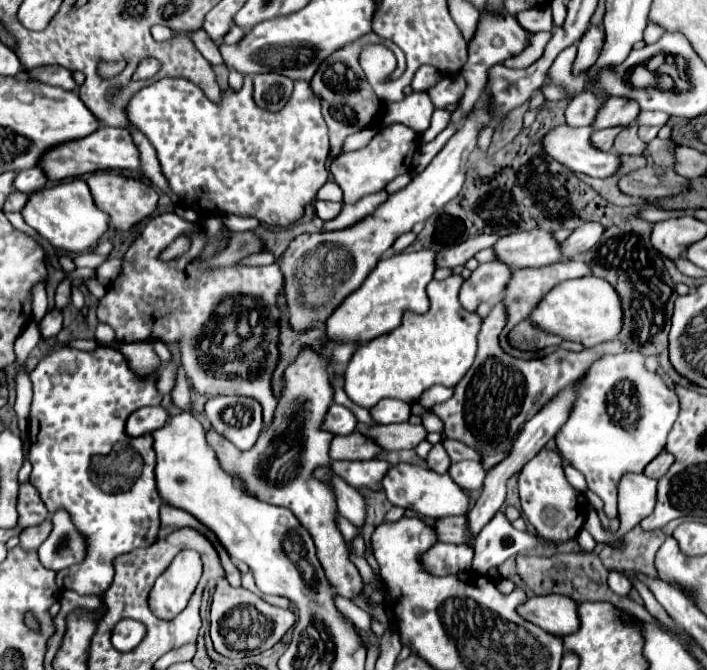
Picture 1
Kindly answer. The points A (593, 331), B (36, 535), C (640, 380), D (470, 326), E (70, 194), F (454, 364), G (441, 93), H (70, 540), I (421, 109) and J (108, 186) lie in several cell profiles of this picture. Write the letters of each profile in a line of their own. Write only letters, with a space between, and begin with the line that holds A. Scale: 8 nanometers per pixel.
A
B
C
D F
E
G
H
I
J

